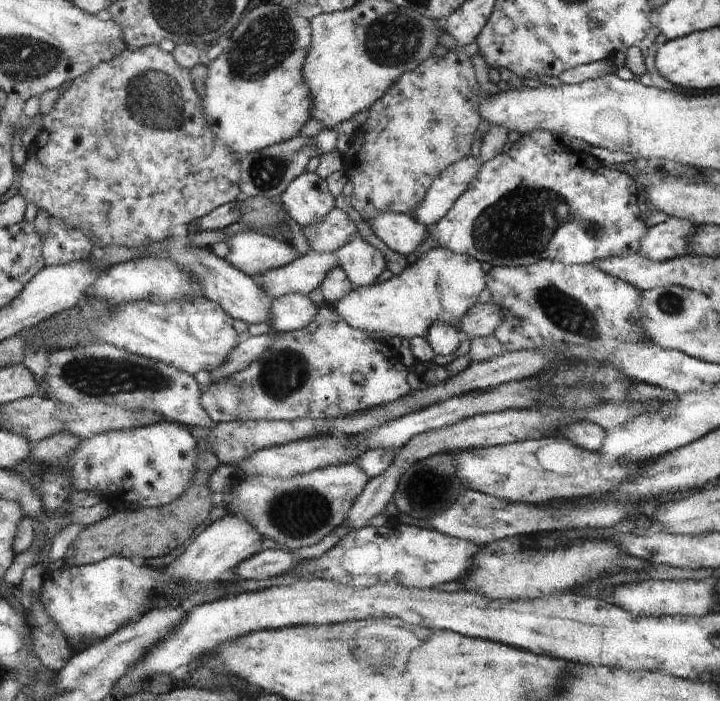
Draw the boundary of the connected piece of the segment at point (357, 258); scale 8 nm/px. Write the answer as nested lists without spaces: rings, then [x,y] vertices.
[[[359,234],[345,243],[336,254],[339,266],[355,288],[377,283],[378,277],[388,267],[386,254],[368,244]]]

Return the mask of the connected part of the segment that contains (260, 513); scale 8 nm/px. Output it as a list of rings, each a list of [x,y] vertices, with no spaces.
[[[347,462],[326,466],[308,474],[298,474],[290,478],[276,478],[263,475],[249,475],[234,484],[232,491],[226,495],[230,514],[240,514],[250,522],[258,532],[262,532],[262,538],[272,539],[282,546],[288,547],[289,551],[313,546],[322,541],[328,534],[344,522],[344,516],[348,518],[349,512],[357,502],[358,494],[365,490],[368,483],[368,474],[356,466],[356,463]]]

